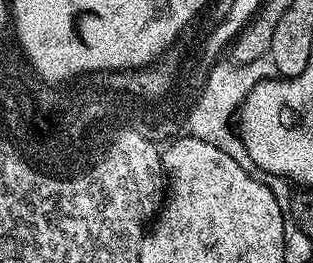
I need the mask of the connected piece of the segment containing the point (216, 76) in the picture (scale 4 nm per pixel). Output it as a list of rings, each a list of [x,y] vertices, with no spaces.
[[[268,55],[229,64],[218,63],[209,70],[206,86],[203,87],[198,101],[191,107],[191,135],[196,139],[204,139],[204,143],[212,143],[220,147],[220,151],[224,151],[224,155],[232,155],[232,159],[236,159],[240,167],[253,170],[255,166],[252,159],[238,137],[235,125],[236,114],[242,105],[242,100],[252,91],[252,87],[256,87],[260,81],[269,81],[275,76],[274,64]]]

